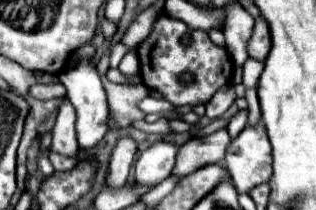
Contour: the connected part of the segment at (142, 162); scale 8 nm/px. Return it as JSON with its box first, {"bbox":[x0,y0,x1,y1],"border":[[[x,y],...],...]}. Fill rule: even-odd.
{"bbox":[135,142,177,186],"border":[[[157,142],[147,148],[135,162],[135,184],[155,186],[161,184],[173,168],[177,146],[169,142]]]}

